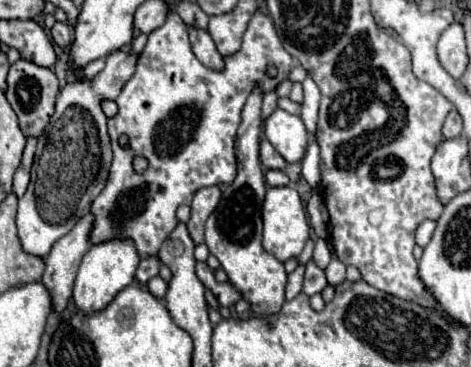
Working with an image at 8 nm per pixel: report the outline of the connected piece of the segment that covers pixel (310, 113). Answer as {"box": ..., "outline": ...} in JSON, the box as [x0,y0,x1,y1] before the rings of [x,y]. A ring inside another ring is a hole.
{"box":[301,76,321,138],"outline":[[[311,76],[305,78],[303,90],[305,90],[305,100],[303,100],[303,104],[301,104],[301,108],[303,108],[303,110],[301,110],[301,120],[305,122],[307,132],[315,138],[315,130],[317,130],[317,112],[319,112],[321,94]]]}

